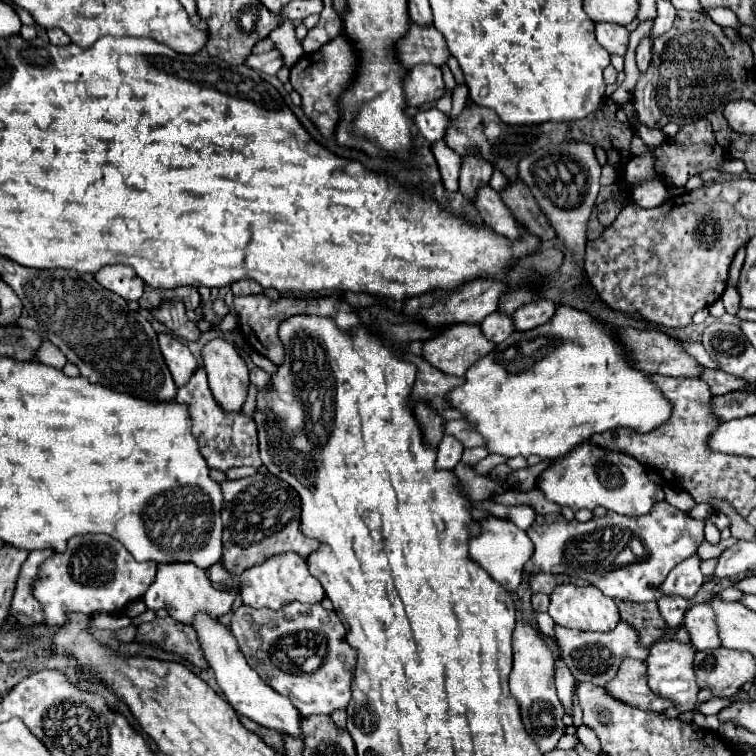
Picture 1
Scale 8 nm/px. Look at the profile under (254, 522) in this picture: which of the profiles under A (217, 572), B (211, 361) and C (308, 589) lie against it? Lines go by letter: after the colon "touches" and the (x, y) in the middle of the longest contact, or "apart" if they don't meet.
A: touches (224, 567)
B: apart
C: touches (273, 556)

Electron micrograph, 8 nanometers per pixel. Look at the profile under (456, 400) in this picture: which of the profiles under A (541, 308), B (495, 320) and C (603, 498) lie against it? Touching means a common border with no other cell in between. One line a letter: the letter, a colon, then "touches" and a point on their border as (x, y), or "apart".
A: touches (537, 326)
B: touches (505, 338)
C: touches (570, 449)

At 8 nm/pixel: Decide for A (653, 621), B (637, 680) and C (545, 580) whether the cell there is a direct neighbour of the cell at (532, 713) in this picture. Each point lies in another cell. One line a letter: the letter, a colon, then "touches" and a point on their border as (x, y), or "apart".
A: apart
B: apart
C: apart

